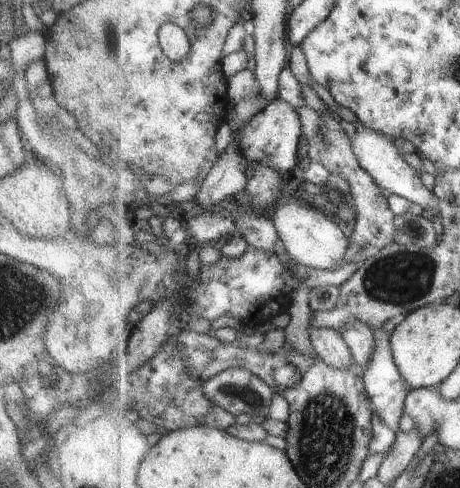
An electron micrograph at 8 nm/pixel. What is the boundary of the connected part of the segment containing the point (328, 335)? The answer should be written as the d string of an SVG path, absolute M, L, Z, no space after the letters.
M309 325L307 331L316 354L325 361L325 364L332 365L337 370L339 368L343 370L356 363L349 344L339 336L337 330L313 328Z

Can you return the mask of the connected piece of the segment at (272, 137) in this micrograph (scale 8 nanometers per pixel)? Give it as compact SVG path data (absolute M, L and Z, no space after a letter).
M281 98L270 102L255 118L251 119L249 124L245 124L237 136L239 136L239 146L243 156L254 164L263 164L269 166L283 176L288 176L291 170L297 166L297 150L301 144L303 136L303 124L301 118L295 110L296 106L285 102Z

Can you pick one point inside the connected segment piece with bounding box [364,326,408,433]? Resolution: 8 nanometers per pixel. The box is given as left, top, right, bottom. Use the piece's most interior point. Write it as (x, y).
(386, 387)

